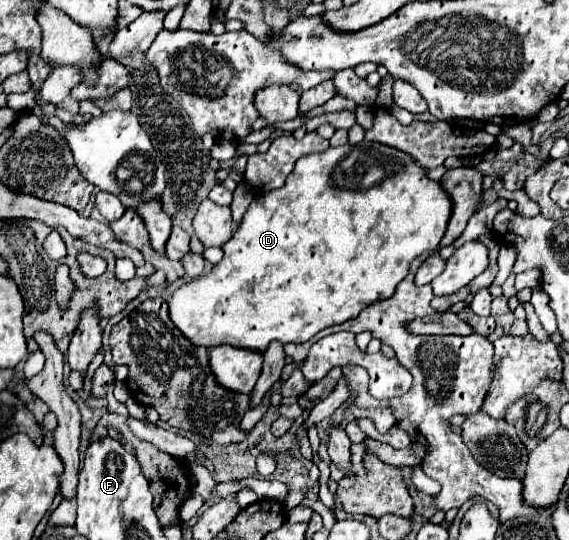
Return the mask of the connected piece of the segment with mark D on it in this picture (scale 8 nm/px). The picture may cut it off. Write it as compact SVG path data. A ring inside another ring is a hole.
M345 144L339 148L329 148L325 152L319 154L309 154L299 158L299 162L295 164L293 172L287 176L283 188L279 190L271 190L265 192L261 196L255 196L255 200L251 202L249 210L243 216L241 226L237 228L237 232L231 236L229 242L223 244L223 260L219 264L213 266L213 270L209 274L203 276L203 280L191 280L187 282L183 288L179 288L171 298L169 298L169 316L175 322L175 326L179 326L179 330L197 346L217 346L217 344L231 344L231 346L239 346L239 348L249 348L249 350L259 350L265 352L269 342L279 340L283 344L287 342L307 342L311 340L319 330L333 326L333 324L341 324L349 318L355 318L365 306L377 302L377 300L385 300L395 292L395 286L409 274L409 266L415 258L419 258L419 254L425 252L435 252L439 248L439 242L447 230L447 222L451 218L451 196L443 190L443 186L439 186L439 180L431 180L427 176L427 168L419 166L413 158L409 158L409 154L403 154L401 150L395 150L391 146L383 146L377 144L375 146L381 154L391 156L397 164L401 164L401 170L395 172L389 178L383 178L379 184L375 184L369 190L345 190L345 188L337 188L333 184L333 172L339 166L339 162L353 150L353 146Z

